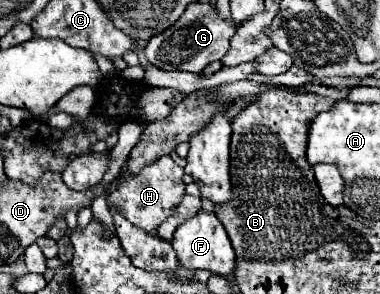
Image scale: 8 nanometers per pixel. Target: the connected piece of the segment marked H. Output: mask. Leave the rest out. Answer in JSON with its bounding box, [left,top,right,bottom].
[116,155,184,235]

